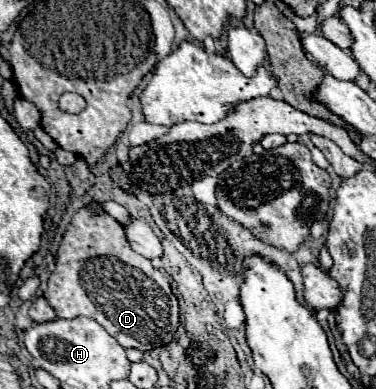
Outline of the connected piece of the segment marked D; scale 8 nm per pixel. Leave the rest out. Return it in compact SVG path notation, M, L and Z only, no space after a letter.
M91 206L79 208L73 214L71 224L67 226L67 232L63 234L55 270L49 276L47 300L59 318L93 318L123 348L137 348L141 352L169 344L179 326L179 306L177 298L171 292L169 280L157 268L153 268L153 264L147 258L131 250L125 238L125 230L115 218L111 218L107 212L93 212Z

